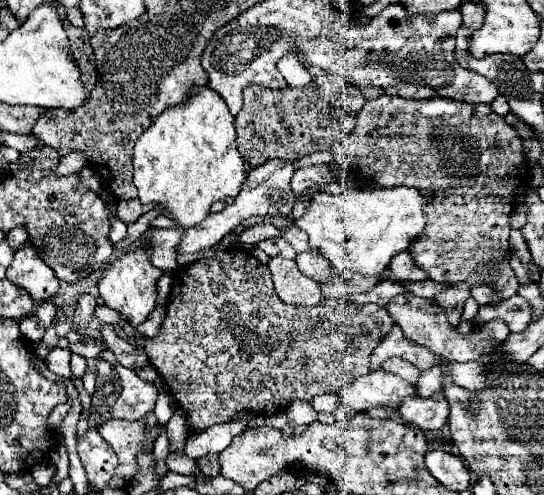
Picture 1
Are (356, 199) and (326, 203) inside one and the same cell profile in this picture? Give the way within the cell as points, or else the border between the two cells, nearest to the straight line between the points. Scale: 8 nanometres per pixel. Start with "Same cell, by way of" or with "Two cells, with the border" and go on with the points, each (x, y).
Same cell, by way of (341, 203)

